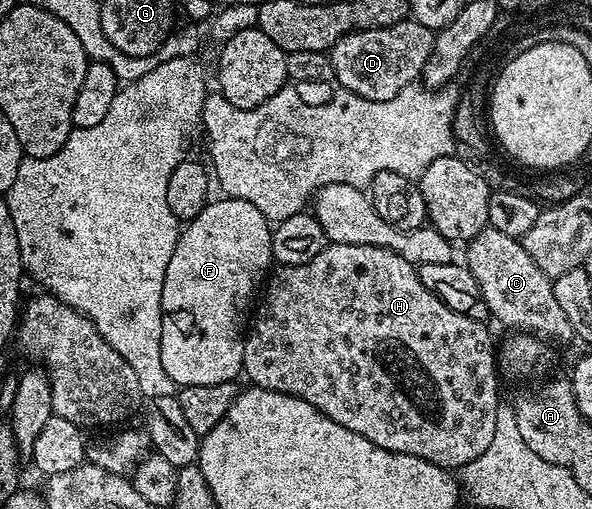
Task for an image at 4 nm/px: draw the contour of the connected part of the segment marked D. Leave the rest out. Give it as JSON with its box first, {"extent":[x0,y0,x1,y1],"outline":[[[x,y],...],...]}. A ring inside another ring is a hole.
{"extent":[327,17,434,101],"outline":[[[410,17],[383,29],[356,31],[339,41],[327,52],[335,69],[335,80],[344,90],[367,101],[390,101],[409,84],[421,79],[421,71],[431,57],[434,31]]]}

